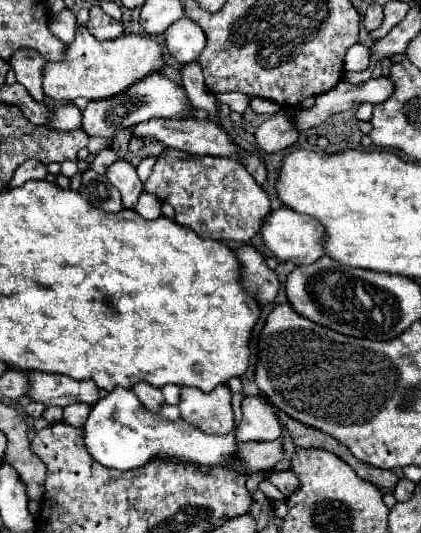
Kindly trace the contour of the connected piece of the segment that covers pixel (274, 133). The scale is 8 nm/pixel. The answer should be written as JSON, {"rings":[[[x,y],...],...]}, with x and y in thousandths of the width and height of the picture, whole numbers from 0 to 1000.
{"rings":[[[665,208],[622,231],[603,250],[603,257],[622,283],[656,287],[689,276],[708,261],[708,246],[689,231],[689,212]]]}

